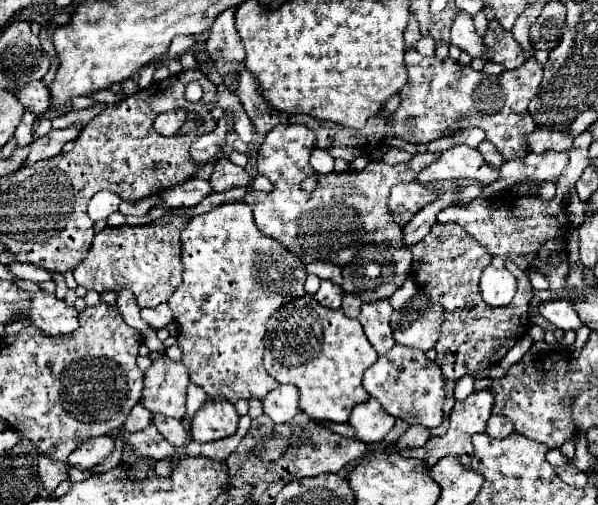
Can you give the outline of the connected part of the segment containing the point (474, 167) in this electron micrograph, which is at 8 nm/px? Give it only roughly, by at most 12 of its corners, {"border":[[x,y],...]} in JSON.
{"border":[[455,145],[419,171],[417,183],[437,179],[497,179],[477,149]]}

